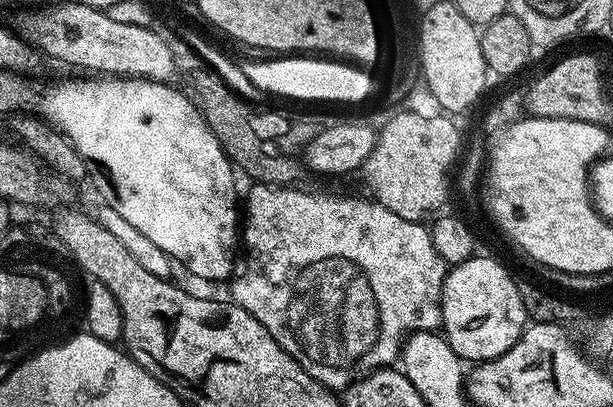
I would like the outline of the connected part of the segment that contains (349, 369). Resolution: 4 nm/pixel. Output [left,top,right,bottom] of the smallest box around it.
[230,182,446,390]

